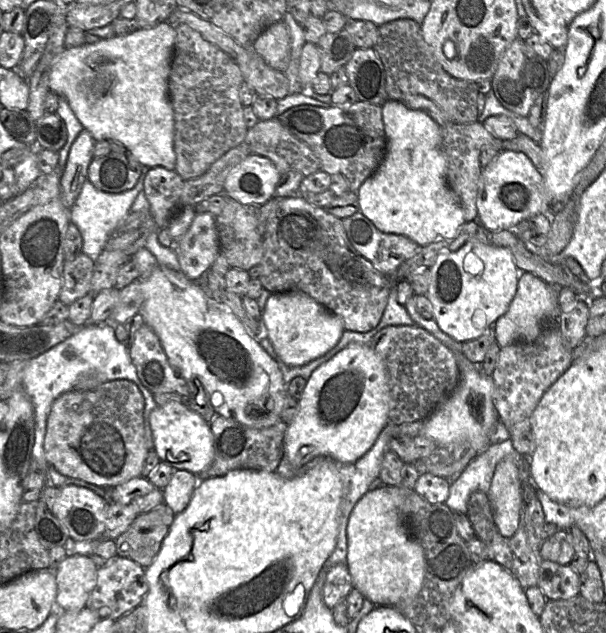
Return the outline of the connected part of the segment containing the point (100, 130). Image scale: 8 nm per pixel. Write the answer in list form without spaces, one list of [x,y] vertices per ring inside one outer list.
[[[164,22],[151,29],[139,29],[128,35],[115,35],[95,44],[86,43],[66,48],[51,65],[50,92],[57,93],[67,100],[77,119],[96,142],[119,141],[142,165],[175,170],[174,112],[168,92],[175,38],[175,25]]]

